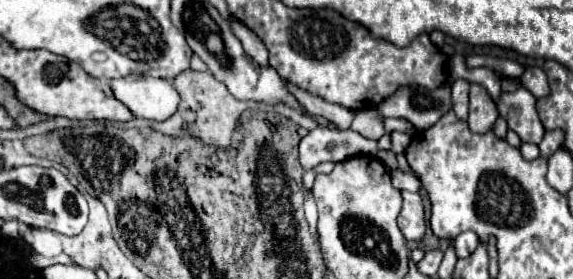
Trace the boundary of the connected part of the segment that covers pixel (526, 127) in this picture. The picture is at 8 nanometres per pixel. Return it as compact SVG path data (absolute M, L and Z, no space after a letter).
M524 87L514 93L502 93L498 101L500 115L508 117L510 111L510 129L518 133L522 143L540 143L544 137L544 127L536 113L536 99Z

